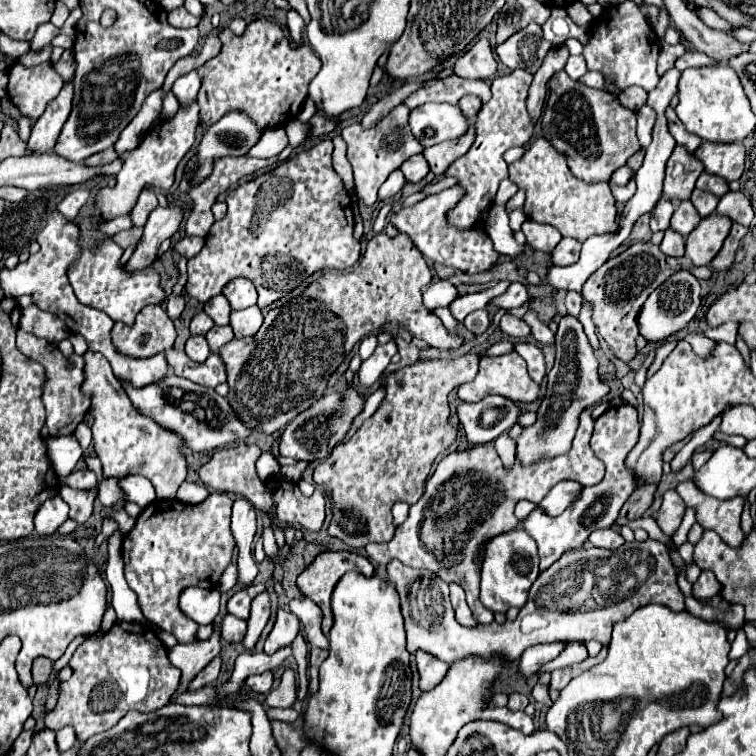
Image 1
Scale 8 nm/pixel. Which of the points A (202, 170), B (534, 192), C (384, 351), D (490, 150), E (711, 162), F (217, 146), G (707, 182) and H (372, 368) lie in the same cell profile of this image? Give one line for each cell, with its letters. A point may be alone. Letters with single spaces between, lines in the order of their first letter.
A F
B
C H
D
E
G

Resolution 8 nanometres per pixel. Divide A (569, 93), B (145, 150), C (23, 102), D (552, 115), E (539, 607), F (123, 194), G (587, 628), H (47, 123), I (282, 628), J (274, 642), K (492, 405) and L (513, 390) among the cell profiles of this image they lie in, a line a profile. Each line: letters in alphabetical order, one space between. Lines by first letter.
A D
B F
C
E G
H
I J
K
L

